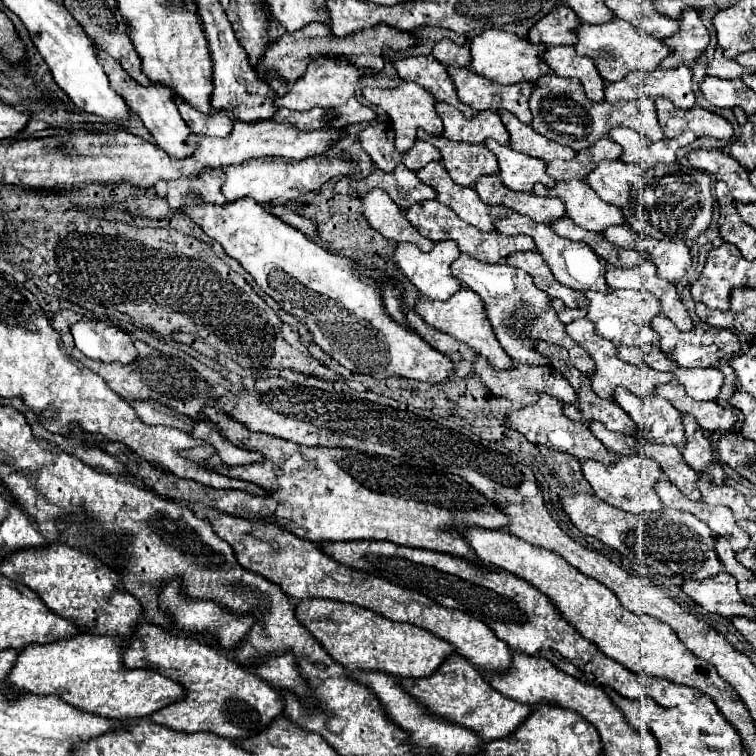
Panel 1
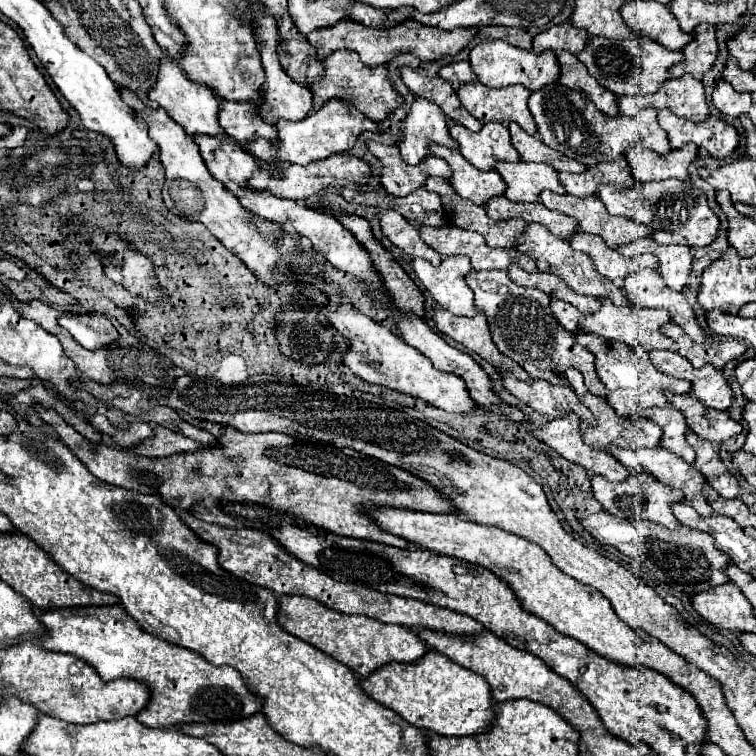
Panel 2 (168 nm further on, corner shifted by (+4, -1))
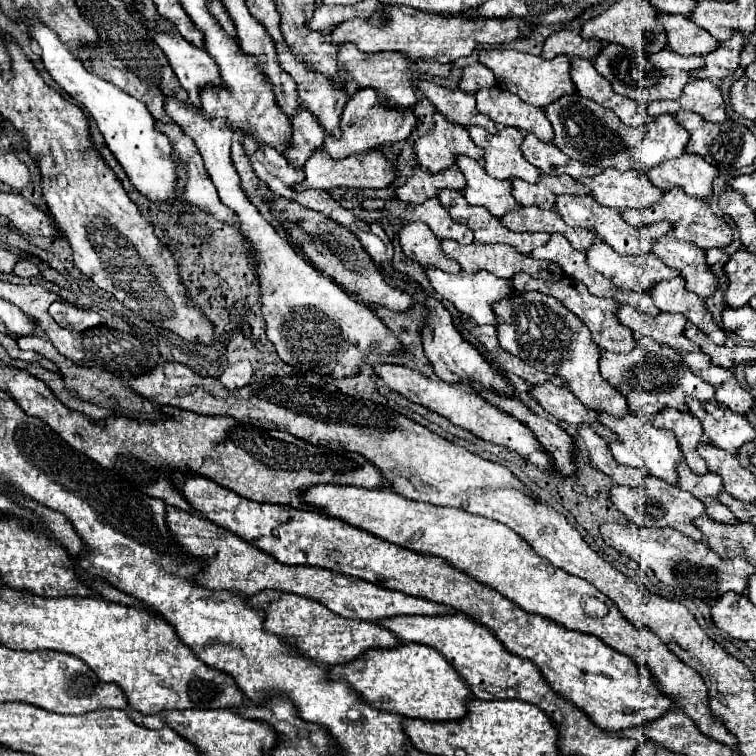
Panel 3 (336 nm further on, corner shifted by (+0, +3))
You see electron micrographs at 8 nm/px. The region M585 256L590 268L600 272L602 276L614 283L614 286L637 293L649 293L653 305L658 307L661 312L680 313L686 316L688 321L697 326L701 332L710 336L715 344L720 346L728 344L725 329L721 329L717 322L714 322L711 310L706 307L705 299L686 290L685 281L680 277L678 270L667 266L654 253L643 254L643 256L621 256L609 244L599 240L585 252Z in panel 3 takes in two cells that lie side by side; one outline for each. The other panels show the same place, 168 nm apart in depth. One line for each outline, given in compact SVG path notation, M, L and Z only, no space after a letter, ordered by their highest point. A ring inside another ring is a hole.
M601 240L596 241L587 252L585 252L587 264L590 268L600 272L602 276L608 278L614 286L624 290L636 291L637 293L649 293L657 282L669 280L678 277L678 270L667 266L663 260L660 260L654 253L643 254L643 256L621 256L615 252L609 244Z
M680 275L657 282L649 291L649 295L653 305L661 312L680 313L701 332L710 336L715 344L720 346L728 344L725 329L721 329L717 322L714 322L711 310L706 307L705 299L686 290L685 281Z

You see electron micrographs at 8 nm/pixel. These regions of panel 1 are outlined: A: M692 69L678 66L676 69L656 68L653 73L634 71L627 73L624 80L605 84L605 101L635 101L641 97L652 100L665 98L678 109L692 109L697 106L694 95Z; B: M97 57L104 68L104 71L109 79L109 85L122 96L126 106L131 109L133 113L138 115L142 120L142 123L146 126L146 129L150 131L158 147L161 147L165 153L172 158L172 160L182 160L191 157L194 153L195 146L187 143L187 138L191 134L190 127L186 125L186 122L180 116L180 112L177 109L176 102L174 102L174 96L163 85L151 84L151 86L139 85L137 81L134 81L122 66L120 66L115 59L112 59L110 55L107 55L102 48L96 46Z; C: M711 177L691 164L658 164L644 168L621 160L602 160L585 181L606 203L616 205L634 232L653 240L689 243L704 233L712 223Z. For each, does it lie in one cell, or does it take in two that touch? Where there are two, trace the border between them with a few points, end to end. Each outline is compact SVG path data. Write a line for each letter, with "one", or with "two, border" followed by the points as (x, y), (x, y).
A: one
B: one
C: one

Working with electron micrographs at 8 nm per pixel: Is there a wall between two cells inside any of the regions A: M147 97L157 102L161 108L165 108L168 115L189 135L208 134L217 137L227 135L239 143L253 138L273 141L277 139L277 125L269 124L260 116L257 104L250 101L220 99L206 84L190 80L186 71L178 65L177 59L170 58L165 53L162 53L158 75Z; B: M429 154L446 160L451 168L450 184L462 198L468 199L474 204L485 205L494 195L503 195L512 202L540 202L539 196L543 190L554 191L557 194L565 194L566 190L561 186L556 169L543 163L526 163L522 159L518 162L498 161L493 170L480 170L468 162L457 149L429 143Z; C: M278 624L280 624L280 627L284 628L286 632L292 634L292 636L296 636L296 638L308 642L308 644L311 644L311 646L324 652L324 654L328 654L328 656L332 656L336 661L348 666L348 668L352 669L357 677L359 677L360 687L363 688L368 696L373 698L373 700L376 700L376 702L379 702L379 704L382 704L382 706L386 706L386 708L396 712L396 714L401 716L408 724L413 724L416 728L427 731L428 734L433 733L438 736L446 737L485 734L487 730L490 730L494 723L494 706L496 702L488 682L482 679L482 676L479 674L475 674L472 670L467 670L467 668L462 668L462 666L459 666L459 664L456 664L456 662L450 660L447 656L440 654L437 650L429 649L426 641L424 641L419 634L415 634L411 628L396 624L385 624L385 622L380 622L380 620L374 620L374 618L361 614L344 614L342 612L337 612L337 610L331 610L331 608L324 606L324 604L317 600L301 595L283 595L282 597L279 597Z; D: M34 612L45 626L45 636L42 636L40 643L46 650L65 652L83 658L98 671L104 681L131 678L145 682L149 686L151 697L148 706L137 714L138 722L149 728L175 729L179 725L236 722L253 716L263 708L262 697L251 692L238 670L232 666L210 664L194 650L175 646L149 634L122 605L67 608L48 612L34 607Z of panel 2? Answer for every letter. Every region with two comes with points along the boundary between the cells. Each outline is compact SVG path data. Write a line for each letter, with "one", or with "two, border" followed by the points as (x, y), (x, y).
A: two, border (221, 99), (217, 111), (217, 121), (225, 134)
B: two, border (495, 169), (505, 184), (503, 195)
C: two, border (429, 649), (413, 663), (390, 662), (359, 679)
D: one

